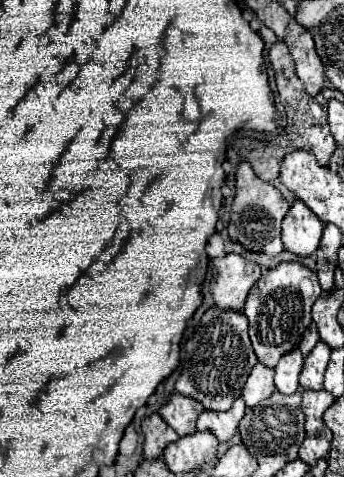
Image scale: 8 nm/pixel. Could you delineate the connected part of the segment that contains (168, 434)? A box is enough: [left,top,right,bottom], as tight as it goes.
[140,413,178,459]

